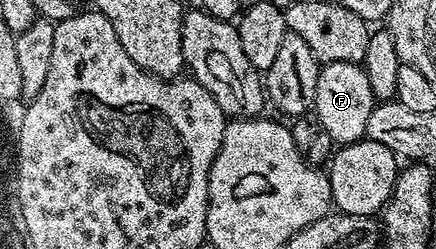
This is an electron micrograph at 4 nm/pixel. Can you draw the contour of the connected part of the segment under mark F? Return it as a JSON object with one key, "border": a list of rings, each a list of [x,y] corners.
{"border":[[[327,62],[318,75],[316,88],[316,104],[314,114],[320,120],[324,133],[337,146],[349,145],[361,140],[368,132],[370,111],[378,104],[374,91],[370,87],[370,79],[363,64]]]}

